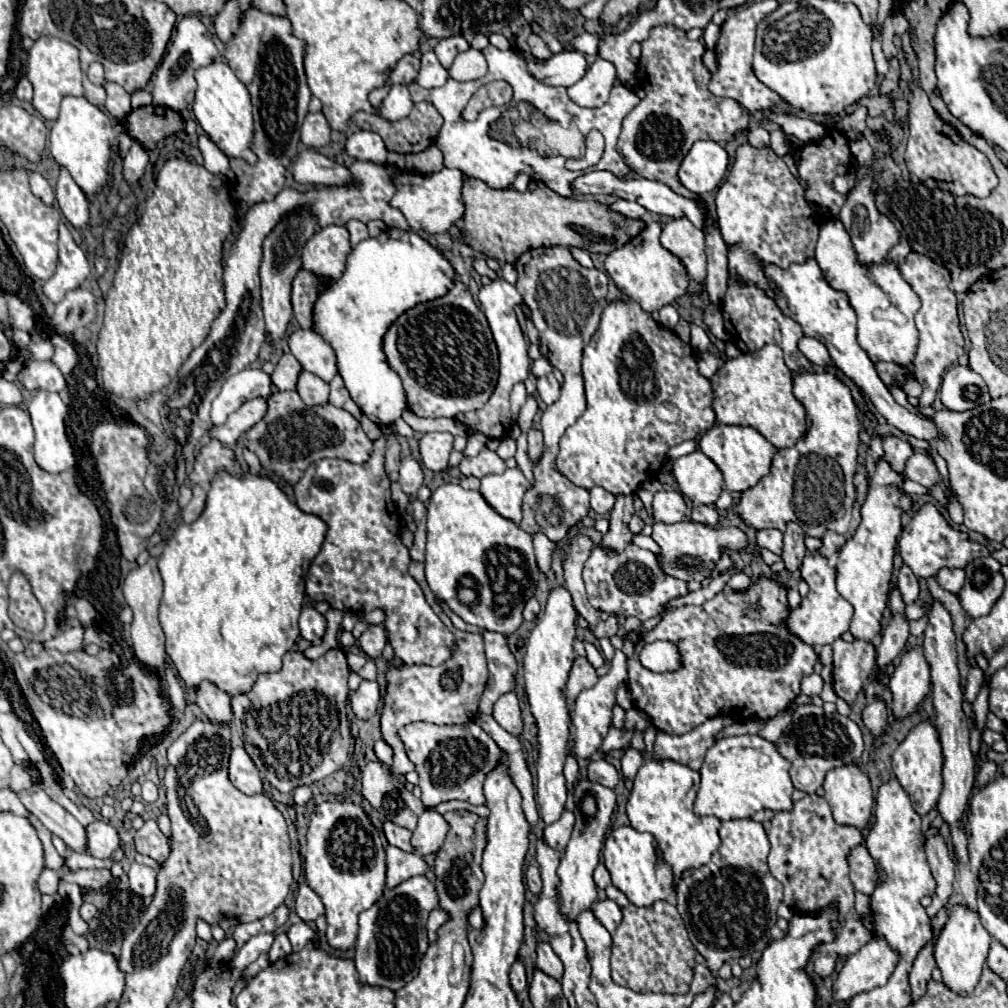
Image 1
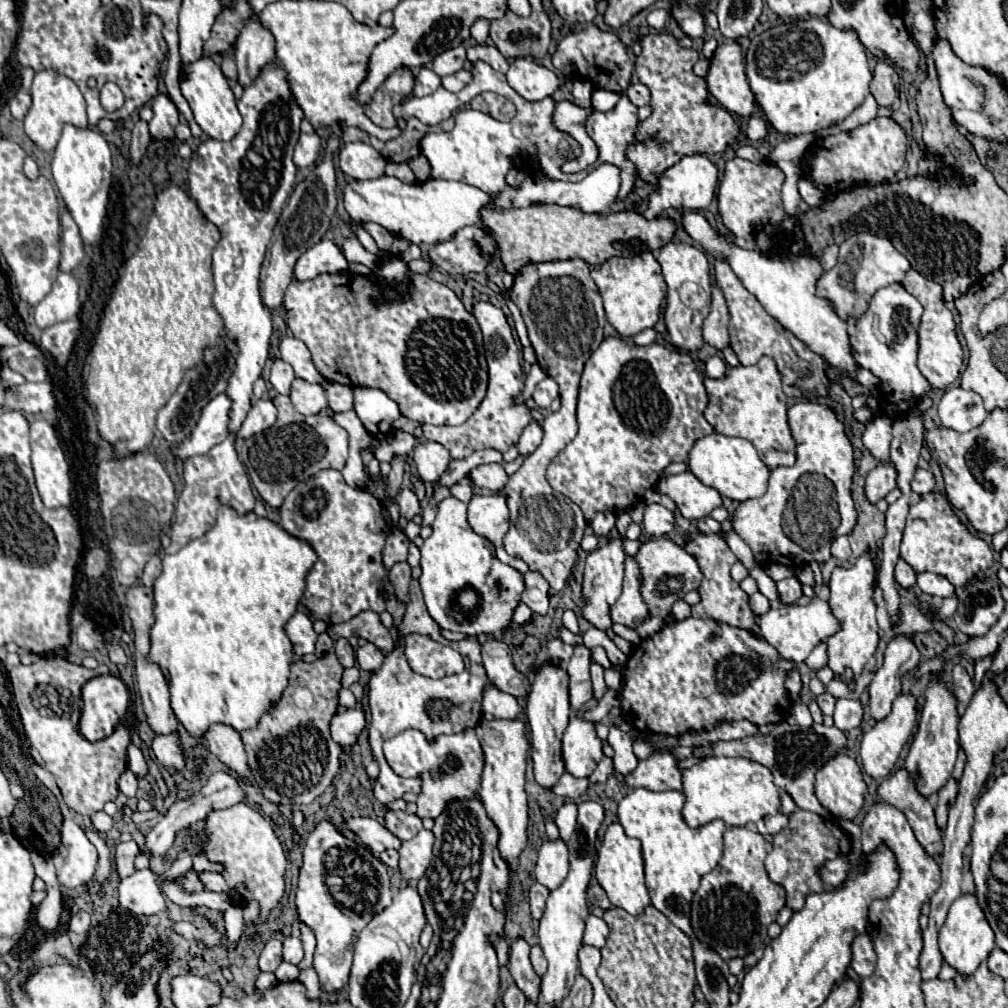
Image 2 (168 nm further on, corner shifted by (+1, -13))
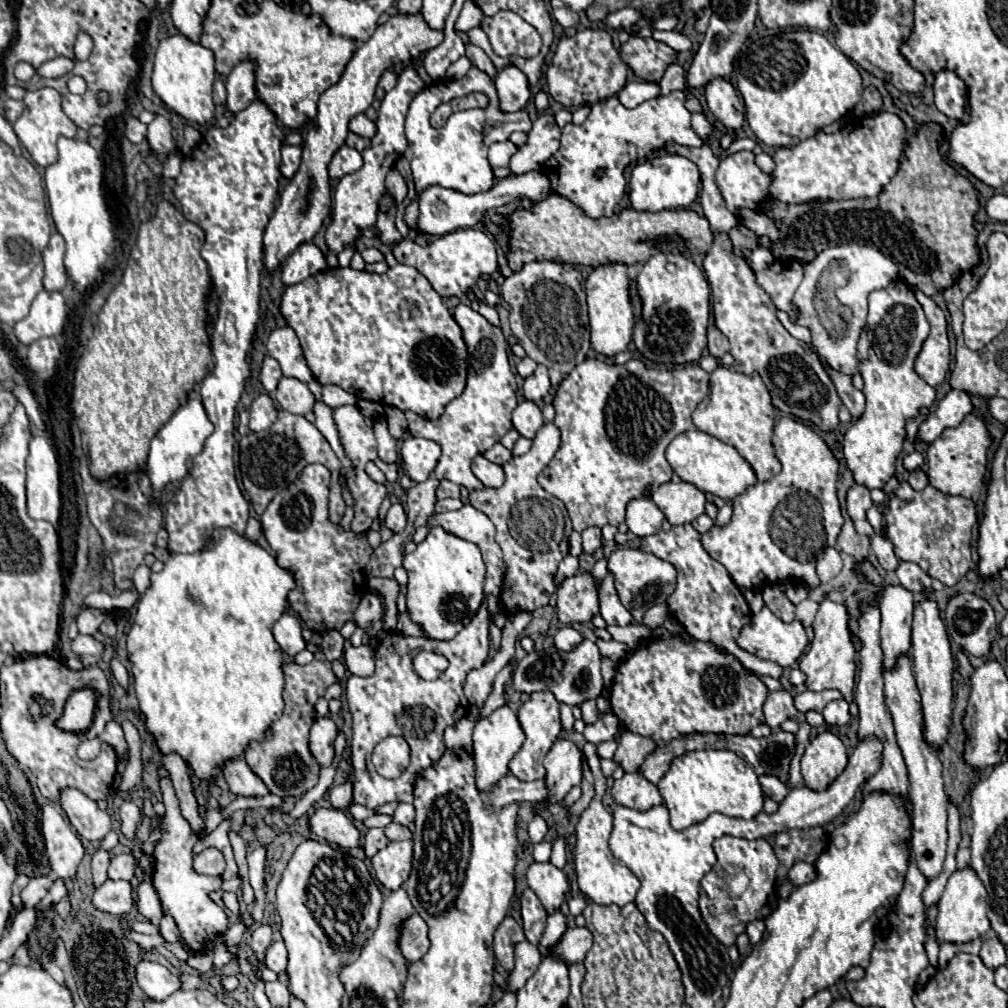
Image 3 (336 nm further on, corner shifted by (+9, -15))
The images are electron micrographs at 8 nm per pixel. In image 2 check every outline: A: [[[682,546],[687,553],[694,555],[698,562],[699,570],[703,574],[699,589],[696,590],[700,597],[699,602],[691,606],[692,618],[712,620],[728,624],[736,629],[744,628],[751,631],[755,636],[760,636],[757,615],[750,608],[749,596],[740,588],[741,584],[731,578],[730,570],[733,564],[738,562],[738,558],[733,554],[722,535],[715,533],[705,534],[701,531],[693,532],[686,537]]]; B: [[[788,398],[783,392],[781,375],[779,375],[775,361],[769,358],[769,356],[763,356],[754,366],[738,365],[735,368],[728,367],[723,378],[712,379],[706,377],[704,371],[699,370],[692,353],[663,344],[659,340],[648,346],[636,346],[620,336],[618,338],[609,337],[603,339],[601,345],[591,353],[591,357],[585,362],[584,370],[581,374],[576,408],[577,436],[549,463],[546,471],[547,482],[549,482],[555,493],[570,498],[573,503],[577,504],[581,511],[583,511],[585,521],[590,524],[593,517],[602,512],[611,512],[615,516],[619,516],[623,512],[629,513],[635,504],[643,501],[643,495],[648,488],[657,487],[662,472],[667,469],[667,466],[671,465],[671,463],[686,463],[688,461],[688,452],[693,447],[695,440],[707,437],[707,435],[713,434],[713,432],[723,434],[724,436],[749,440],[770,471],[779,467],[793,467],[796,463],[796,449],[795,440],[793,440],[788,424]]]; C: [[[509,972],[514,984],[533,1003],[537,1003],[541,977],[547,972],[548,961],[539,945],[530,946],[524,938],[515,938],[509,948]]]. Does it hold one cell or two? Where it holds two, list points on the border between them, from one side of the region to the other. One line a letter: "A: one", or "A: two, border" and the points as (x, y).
A: one
B: two, border (705, 376), (703, 385), (708, 402), (702, 413), (704, 419), (714, 431)
C: two, border (531, 946), (529, 948), (529, 961), (532, 969), (539, 977)

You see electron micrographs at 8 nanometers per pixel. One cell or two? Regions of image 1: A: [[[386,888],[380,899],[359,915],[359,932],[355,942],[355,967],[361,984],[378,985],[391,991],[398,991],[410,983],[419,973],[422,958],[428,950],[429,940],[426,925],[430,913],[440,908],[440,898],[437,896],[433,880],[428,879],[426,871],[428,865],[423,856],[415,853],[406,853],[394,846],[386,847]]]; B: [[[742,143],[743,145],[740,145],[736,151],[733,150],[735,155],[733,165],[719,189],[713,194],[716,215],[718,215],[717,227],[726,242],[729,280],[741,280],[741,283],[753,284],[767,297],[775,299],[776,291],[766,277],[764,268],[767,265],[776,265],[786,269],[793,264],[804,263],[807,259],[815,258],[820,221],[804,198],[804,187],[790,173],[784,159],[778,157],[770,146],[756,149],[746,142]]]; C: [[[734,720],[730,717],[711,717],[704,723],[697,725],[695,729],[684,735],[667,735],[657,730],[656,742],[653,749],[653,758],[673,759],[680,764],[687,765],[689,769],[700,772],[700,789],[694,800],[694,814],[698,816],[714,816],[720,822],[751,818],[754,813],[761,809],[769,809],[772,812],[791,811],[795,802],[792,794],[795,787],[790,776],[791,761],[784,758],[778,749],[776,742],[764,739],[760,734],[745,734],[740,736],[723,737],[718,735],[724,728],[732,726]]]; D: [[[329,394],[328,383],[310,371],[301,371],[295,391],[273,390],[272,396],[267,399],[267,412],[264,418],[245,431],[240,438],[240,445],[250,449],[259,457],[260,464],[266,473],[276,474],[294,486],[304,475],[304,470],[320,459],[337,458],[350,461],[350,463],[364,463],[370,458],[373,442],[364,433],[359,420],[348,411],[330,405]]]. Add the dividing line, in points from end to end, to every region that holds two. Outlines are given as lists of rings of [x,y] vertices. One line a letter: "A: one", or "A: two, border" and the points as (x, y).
A: two, border (423, 876), (410, 876), (392, 888), (387, 889)
B: one
C: two, border (718, 739), (705, 752), (703, 763), (699, 770)
D: two, border (296, 390), (308, 405), (329, 402)

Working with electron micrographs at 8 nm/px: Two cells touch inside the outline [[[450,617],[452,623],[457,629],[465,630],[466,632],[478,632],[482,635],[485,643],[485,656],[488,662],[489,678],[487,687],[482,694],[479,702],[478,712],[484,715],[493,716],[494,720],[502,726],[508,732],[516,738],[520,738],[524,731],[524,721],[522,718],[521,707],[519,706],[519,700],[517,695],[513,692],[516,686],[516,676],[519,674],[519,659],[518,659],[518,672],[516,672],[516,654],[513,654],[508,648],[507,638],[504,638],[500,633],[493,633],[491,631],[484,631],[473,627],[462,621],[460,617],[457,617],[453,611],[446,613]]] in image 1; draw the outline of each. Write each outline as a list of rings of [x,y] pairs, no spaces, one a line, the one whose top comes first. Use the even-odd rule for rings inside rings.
[[[448,611],[446,613],[450,617],[452,623],[457,629],[465,630],[466,632],[478,632],[482,635],[485,643],[485,656],[488,662],[489,678],[487,682],[487,687],[482,694],[482,697],[479,702],[478,712],[484,715],[493,716],[493,707],[498,698],[504,693],[509,693],[513,691],[516,686],[516,676],[519,674],[519,659],[518,659],[518,672],[516,672],[516,659],[518,658],[516,654],[513,654],[508,648],[507,638],[504,638],[500,633],[493,633],[491,631],[484,631],[473,627],[462,621],[460,617],[457,617],[456,613],[453,611]]]
[[[513,691],[504,693],[498,698],[493,707],[493,718],[516,738],[520,738],[524,731],[524,721],[517,695]]]

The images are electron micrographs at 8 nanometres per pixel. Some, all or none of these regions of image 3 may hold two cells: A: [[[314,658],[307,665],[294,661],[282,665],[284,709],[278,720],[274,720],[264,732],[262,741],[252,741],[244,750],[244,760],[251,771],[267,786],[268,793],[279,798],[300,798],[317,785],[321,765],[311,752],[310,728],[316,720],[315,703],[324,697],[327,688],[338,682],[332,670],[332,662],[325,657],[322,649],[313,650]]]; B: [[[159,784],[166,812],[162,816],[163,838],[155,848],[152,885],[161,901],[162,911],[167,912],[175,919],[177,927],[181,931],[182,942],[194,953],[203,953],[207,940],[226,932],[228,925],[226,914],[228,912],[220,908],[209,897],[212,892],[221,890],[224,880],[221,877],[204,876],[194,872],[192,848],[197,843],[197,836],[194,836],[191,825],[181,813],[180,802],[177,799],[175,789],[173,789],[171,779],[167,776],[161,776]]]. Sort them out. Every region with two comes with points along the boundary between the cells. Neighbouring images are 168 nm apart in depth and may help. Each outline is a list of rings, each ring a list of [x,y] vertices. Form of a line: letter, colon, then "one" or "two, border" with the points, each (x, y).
A: one
B: one

